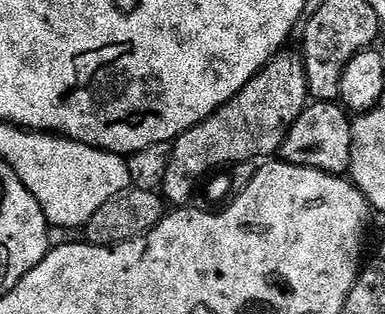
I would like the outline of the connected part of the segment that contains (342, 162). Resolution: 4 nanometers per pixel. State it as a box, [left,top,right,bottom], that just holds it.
[279,100,353,174]

